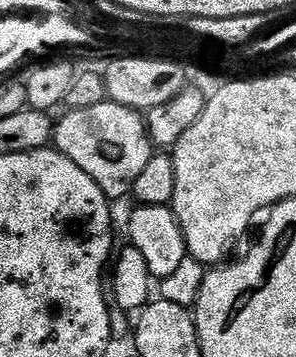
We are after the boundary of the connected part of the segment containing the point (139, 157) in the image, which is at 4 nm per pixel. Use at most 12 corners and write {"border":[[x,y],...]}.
{"border":[[110,100],[63,112],[53,146],[111,200],[153,153],[144,115]]}

